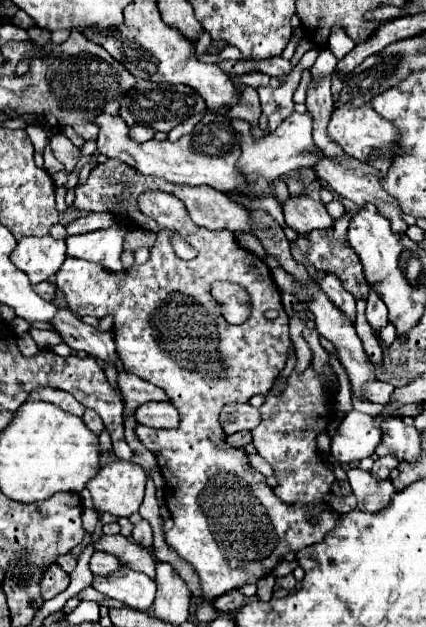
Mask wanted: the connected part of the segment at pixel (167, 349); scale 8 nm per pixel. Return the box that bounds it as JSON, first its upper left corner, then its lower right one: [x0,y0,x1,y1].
[56,191,338,601]

